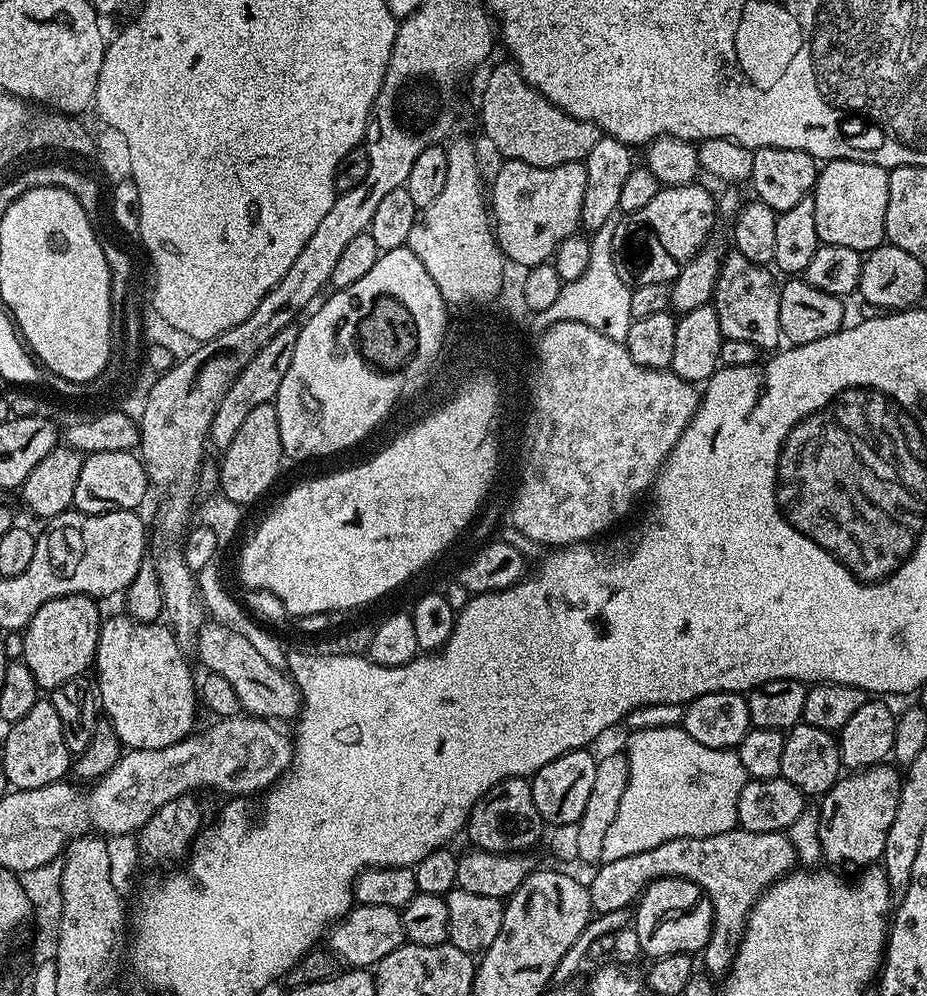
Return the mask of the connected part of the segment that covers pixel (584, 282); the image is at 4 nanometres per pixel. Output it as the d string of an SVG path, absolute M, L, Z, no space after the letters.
M620 209L615 210L606 218L605 225L591 235L590 263L586 266L585 273L582 278L565 281L561 285L558 298L554 298L550 309L556 320L582 322L583 325L606 335L611 341L620 343L624 342L633 321L630 314L631 285L618 277L612 261L614 230L621 224L623 217Z

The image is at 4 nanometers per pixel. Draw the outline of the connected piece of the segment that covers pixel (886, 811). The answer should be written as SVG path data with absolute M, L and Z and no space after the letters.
M888 762L876 764L873 768L862 768L855 774L841 775L835 786L824 793L818 804L818 838L822 842L824 860L832 863L829 865L872 866L883 857L886 834L890 834L890 826L898 810L902 783L901 773L898 774L895 770L897 771Z

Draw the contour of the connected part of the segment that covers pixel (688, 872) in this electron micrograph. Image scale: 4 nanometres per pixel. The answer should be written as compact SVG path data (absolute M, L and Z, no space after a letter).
M737 826L726 830L726 834L706 838L674 838L670 842L662 842L662 846L654 846L654 850L601 863L586 887L593 913L599 914L631 909L642 893L664 876L677 876L694 882L712 903L712 937L702 953L703 971L713 978L723 978L732 967L740 940L744 937L744 923L760 895L793 871L797 864L796 851L794 846L790 846L787 834L755 832Z

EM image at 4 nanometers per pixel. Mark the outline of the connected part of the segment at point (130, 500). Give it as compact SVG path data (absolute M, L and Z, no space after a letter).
M135 451L89 452L82 460L71 507L77 512L85 512L91 516L101 516L107 512L130 512L139 509L144 495L149 495L149 492L150 485L144 463Z

